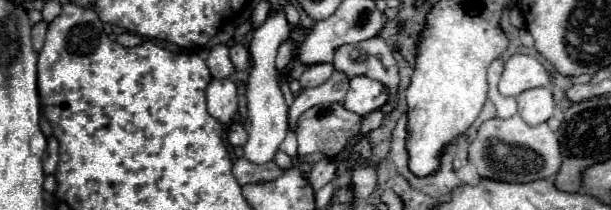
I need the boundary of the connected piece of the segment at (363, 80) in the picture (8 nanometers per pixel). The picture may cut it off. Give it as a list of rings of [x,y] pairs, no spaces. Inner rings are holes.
[[[356,76],[350,80],[350,90],[346,94],[344,106],[350,112],[356,112],[358,116],[366,116],[374,110],[378,110],[388,100],[386,88],[366,76]]]

